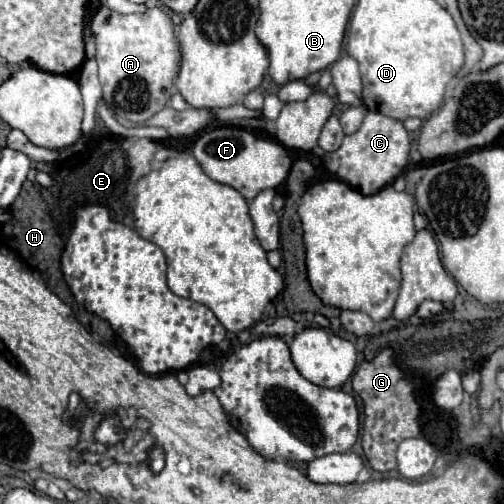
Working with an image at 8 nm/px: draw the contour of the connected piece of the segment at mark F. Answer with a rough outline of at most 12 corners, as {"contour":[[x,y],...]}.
{"contour":[[235,126],[193,144],[209,178],[247,200],[291,170],[283,144]]}

